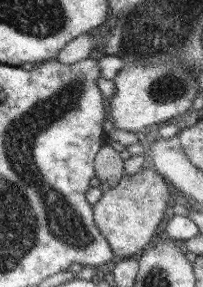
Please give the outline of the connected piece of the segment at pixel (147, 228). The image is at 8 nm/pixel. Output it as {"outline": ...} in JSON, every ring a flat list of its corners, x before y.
{"outline":[[147,164,133,176,124,174,116,187,102,191,100,198,91,205,94,223,119,260,144,250,153,239,154,230,166,210,166,201,174,195,175,191,164,178]]}

